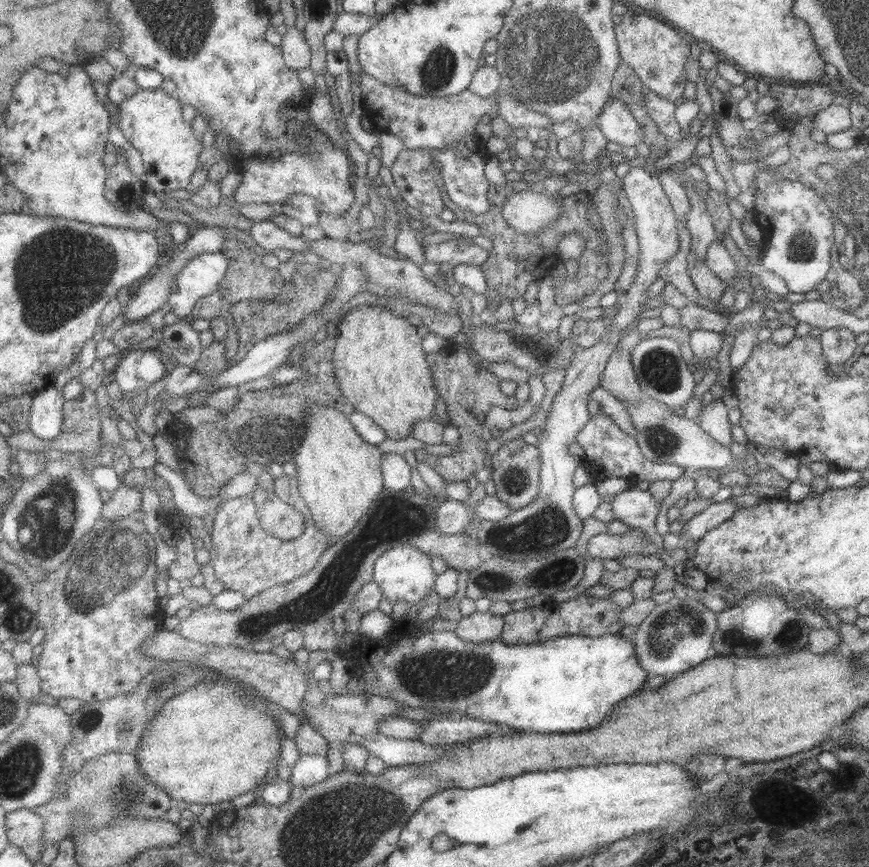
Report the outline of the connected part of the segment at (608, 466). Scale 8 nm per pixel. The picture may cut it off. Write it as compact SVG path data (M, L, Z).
M604 414L591 416L577 433L575 442L583 449L583 464L594 480L610 478L635 478L639 481L655 481L656 464L647 460L639 451L633 436L624 434Z

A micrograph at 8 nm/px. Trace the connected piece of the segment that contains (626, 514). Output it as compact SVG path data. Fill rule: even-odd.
M627 488L616 494L611 504L615 519L624 522L628 528L638 528L647 536L655 536L660 501L649 491Z

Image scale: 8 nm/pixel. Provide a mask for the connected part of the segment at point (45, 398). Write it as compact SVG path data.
M51 383L47 388L34 395L33 402L31 407L32 415L30 416L30 431L49 444L55 438L59 438L63 430L66 403L64 389L59 390L57 386Z

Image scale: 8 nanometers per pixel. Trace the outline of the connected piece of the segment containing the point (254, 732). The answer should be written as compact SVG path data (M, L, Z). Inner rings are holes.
M220 673L216 678L210 678L168 700L152 720L152 725L144 730L140 745L135 750L141 770L149 781L167 792L175 802L185 801L189 805L231 802L249 790L254 791L271 768L283 763L279 754L281 738L286 737L280 722L266 710L264 700L254 698L256 694L248 684Z

